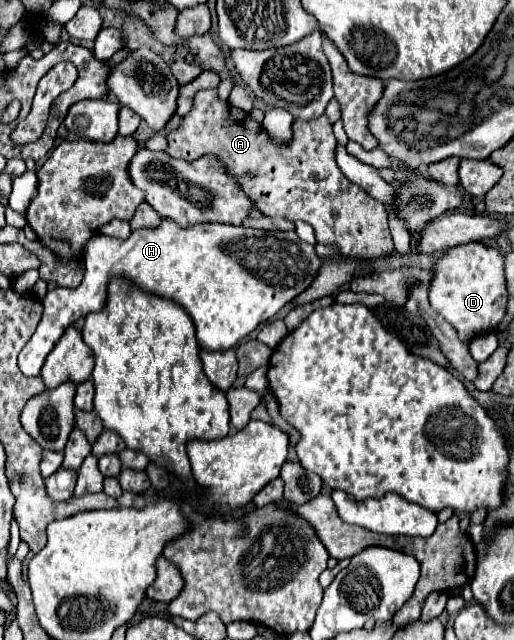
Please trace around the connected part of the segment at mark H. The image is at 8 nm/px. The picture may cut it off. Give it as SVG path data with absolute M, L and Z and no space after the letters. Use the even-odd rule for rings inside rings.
M162 218L156 228L138 228L126 240L100 234L84 248L86 272L82 284L78 288L54 288L42 300L42 318L22 348L18 366L24 376L38 376L64 330L78 318L106 306L112 278L124 278L144 292L180 304L194 320L200 348L216 352L234 348L258 324L302 294L314 280L318 266L320 258L314 246L300 240L296 232L262 232L230 224L180 228L174 220ZM262 256L264 260L260 260Z

